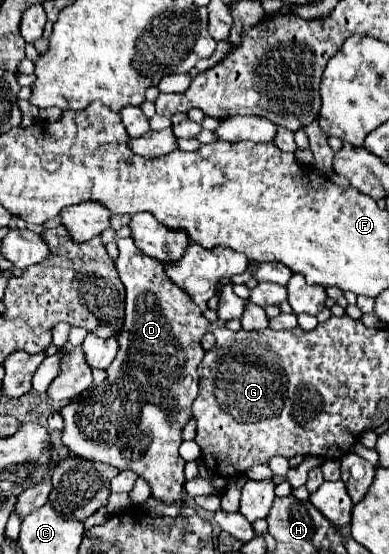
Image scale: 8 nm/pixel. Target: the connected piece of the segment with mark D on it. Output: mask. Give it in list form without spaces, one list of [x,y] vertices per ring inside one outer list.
[[[130,238],[118,240],[118,258],[116,270],[120,280],[126,286],[126,322],[118,332],[120,350],[114,362],[106,368],[106,380],[70,404],[60,408],[58,412],[64,418],[62,444],[74,452],[76,456],[98,460],[116,466],[118,470],[132,470],[140,478],[146,478],[152,490],[152,498],[162,504],[178,504],[186,506],[184,500],[184,460],[178,454],[178,446],[182,444],[180,432],[184,424],[192,418],[190,406],[198,394],[198,364],[202,362],[204,350],[200,346],[200,338],[206,334],[210,322],[202,316],[202,310],[188,298],[184,290],[180,290],[162,270],[158,262],[152,258],[144,258],[140,250],[136,250]]]

